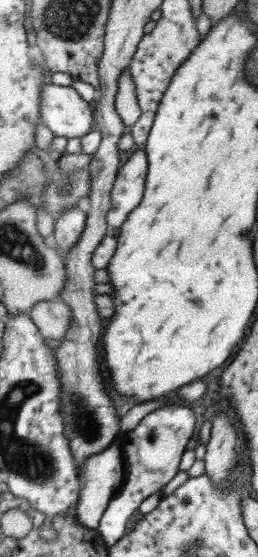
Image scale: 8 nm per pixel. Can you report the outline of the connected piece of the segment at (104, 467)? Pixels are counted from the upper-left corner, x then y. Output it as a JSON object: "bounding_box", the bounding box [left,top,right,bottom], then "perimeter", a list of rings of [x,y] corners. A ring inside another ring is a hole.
{"bounding_box":[78,443,127,530],"perimeter":[[[115,443],[104,450],[103,453],[88,457],[87,461],[83,462],[83,468],[78,466],[78,469],[79,480],[81,481],[78,506],[79,518],[87,527],[98,530],[110,501],[120,492],[127,479],[126,456],[122,447]]]}

